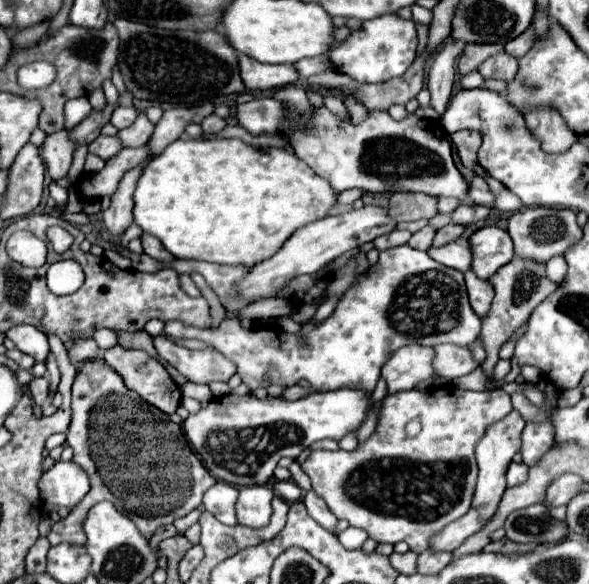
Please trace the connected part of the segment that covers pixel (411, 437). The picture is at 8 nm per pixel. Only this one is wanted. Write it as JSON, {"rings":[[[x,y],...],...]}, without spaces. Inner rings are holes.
{"rings":[[[457,386],[451,388],[427,388],[427,390],[405,390],[405,392],[397,392],[397,394],[391,394],[385,398],[383,402],[383,408],[381,408],[381,416],[379,416],[379,424],[377,424],[377,430],[375,434],[357,446],[357,450],[353,452],[345,452],[345,450],[335,450],[335,452],[327,452],[327,450],[313,450],[309,454],[309,458],[301,464],[303,466],[303,472],[311,478],[311,484],[313,484],[313,490],[327,502],[329,510],[339,518],[339,520],[347,520],[351,526],[357,526],[357,528],[363,528],[369,538],[377,540],[377,542],[389,542],[389,544],[395,544],[395,542],[407,542],[409,548],[413,552],[423,552],[429,548],[429,538],[433,534],[437,534],[441,528],[445,528],[449,522],[455,522],[457,518],[461,518],[463,514],[467,514],[467,510],[471,508],[471,498],[473,498],[473,490],[475,490],[475,480],[477,480],[477,462],[475,462],[475,446],[477,442],[481,440],[481,436],[485,434],[485,430],[505,418],[509,412],[513,410],[511,406],[511,396],[507,392],[503,392],[501,388],[497,388],[495,392],[471,392],[471,390],[461,390]]]}

